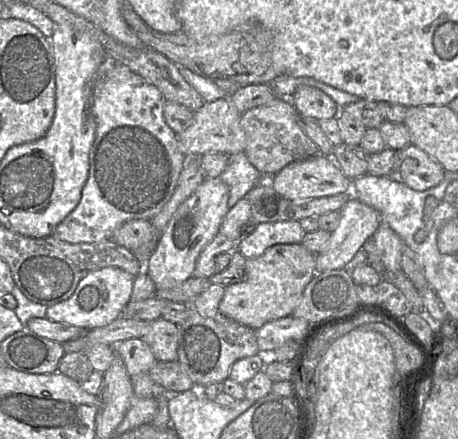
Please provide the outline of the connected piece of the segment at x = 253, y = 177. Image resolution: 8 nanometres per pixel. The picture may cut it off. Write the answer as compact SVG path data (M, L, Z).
M244 152L230 154L227 167L219 176L229 189L228 208L242 199L262 177Z

